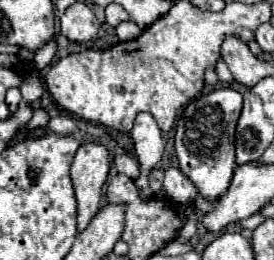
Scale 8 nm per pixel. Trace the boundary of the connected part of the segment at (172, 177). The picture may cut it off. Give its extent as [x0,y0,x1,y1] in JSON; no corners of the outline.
[163,169,197,204]

